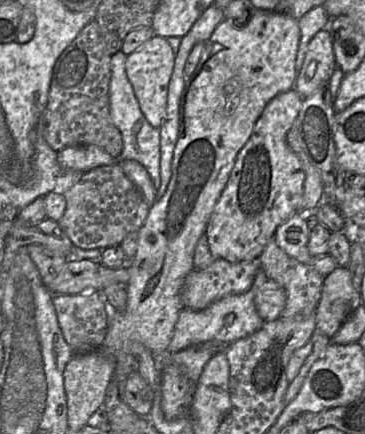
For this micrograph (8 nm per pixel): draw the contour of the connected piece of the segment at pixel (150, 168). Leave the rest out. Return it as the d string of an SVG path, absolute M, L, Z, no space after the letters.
M121 50L111 56L111 79L109 86L110 115L114 125L119 129L123 150L118 163L124 160L136 160L148 171L156 189L160 187L160 132L145 118L136 98L134 89L126 74L127 56Z

